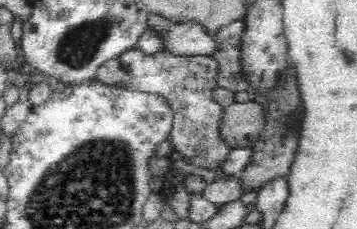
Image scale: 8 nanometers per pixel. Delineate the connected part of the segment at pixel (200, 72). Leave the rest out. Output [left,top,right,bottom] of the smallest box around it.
[95,47,232,171]

